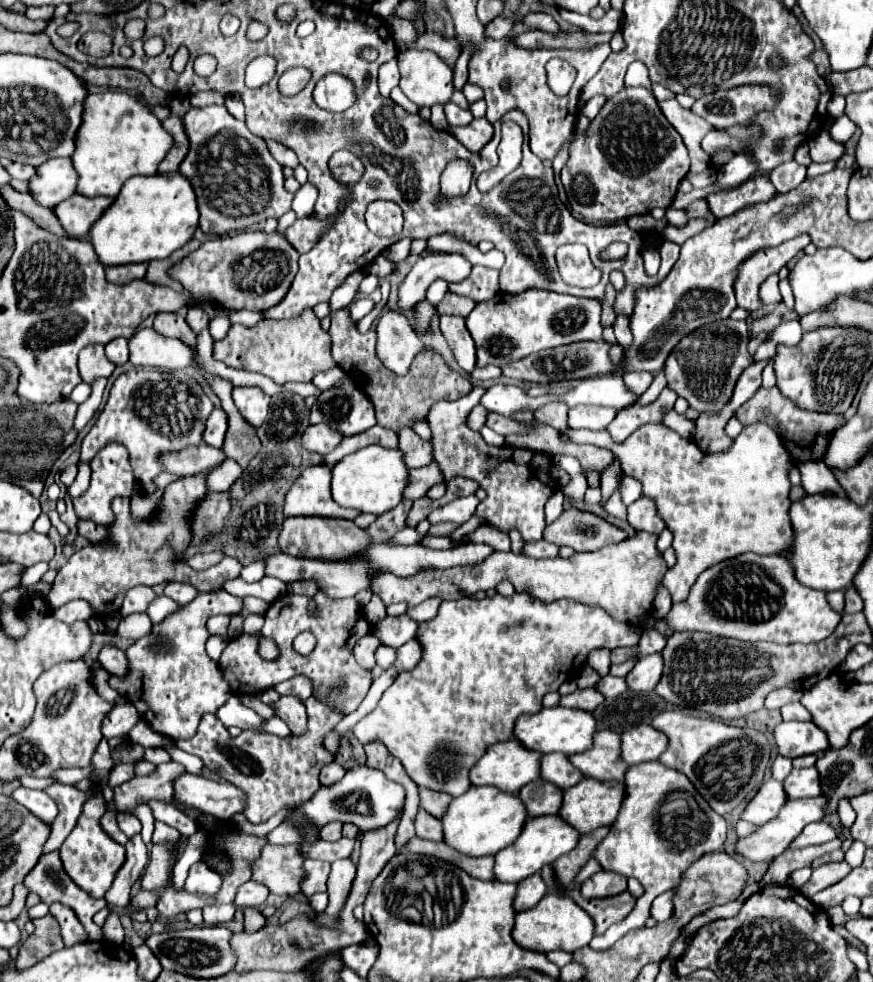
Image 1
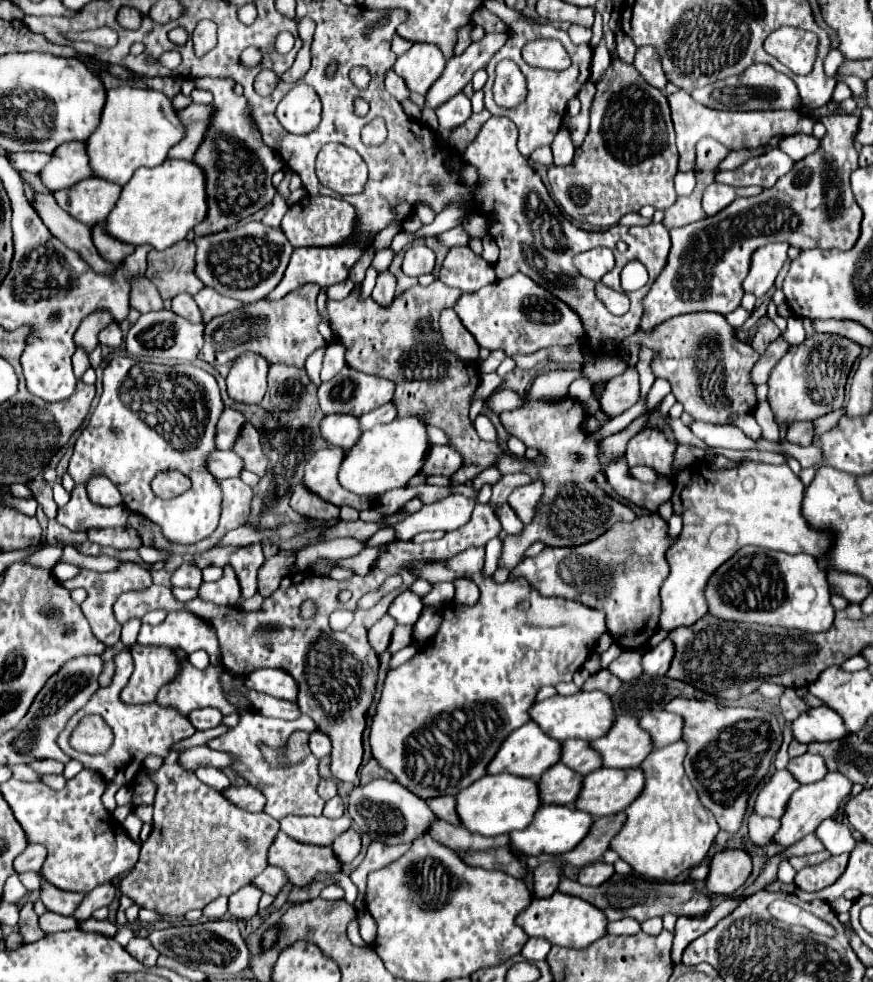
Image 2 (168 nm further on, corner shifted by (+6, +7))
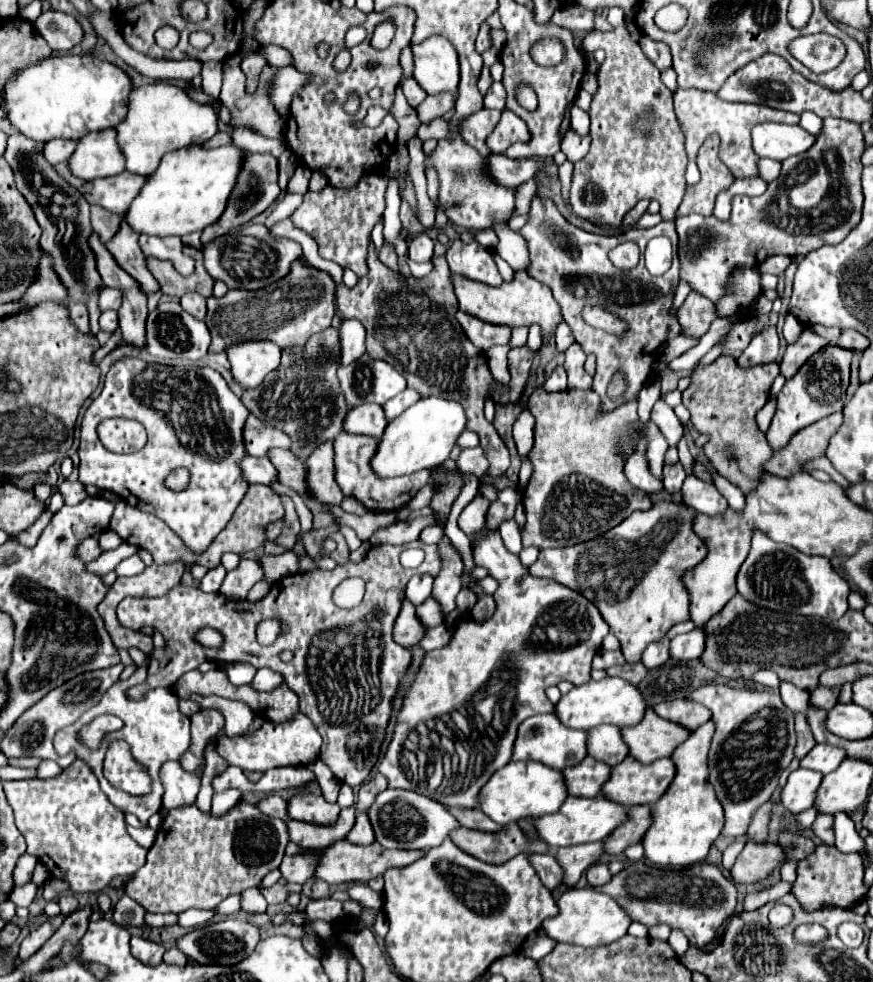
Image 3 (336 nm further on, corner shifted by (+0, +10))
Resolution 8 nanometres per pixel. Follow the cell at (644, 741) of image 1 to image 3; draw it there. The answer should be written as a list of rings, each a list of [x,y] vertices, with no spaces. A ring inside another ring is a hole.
[[[672,700],[672,702],[662,702],[654,706],[654,712],[658,716],[662,716],[664,720],[670,720],[674,724],[684,726],[686,730],[694,732],[700,724],[710,720],[710,712],[708,708],[704,708],[702,704],[696,704],[692,700]]]

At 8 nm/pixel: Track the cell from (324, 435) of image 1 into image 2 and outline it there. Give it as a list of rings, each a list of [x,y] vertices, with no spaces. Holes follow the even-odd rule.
[[[326,415],[322,419],[322,437],[334,447],[350,449],[358,443],[360,435],[362,429],[354,415]]]

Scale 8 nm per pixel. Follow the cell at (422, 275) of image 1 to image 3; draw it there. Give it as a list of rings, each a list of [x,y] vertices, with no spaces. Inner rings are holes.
[[[426,234],[416,236],[408,246],[408,256],[414,262],[430,262],[434,256],[434,242]]]

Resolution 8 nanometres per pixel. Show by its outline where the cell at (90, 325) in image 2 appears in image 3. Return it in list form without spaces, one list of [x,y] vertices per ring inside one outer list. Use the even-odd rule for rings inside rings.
[[[104,288],[98,296],[98,308],[100,312],[106,312],[106,310],[118,310],[122,304],[120,300],[120,292],[112,290],[112,288]]]

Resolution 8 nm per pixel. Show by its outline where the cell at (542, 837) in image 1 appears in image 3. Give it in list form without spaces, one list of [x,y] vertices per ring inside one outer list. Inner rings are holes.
[[[568,796],[556,814],[542,816],[540,820],[534,820],[532,824],[534,824],[536,832],[538,832],[538,836],[544,842],[548,842],[548,846],[552,850],[556,850],[560,846],[600,842],[614,828],[618,828],[620,824],[624,824],[624,820],[628,820],[626,808],[620,806],[620,804],[614,804],[614,802],[606,800],[602,796],[600,798],[574,798],[574,796]]]

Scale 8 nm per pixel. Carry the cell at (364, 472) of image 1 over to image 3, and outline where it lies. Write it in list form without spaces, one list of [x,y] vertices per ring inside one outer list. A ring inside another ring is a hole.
[[[436,396],[422,398],[414,406],[404,410],[398,418],[388,422],[380,438],[380,444],[376,446],[376,452],[370,458],[370,468],[378,478],[396,478],[414,474],[424,468],[440,466],[454,448],[454,442],[458,434],[464,430],[464,424],[464,410],[460,410],[456,402]],[[408,422],[414,422],[414,426],[410,426]]]

